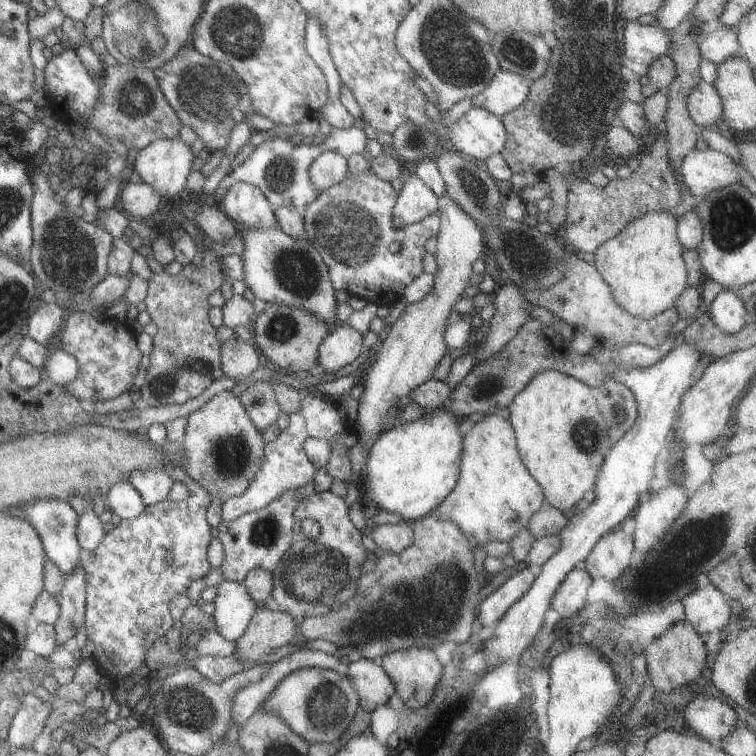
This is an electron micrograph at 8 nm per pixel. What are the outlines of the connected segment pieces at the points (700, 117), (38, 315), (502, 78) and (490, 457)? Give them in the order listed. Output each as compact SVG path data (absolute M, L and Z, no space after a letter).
M703 81L689 92L686 108L691 122L702 129L714 127L717 120L721 119L721 100L714 86Z
M37 302L32 307L23 327L23 335L34 342L47 345L47 342L59 330L65 320L68 307L60 307L56 303Z
M497 68L487 87L471 98L471 104L503 117L505 112L510 112L523 103L530 84L531 80L525 76Z
M499 413L485 415L462 437L458 470L453 490L430 514L439 520L449 520L465 536L473 536L479 546L483 547L489 540L507 543L517 532L526 528L529 518L541 507L541 486L525 470L517 453L512 427Z

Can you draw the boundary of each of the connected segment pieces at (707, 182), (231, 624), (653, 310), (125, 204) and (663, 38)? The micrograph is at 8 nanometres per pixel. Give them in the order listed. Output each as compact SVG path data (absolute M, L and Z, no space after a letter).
M709 148L694 149L681 160L676 177L687 187L691 196L699 200L713 193L713 190L739 183L737 169L738 165L725 153Z
M223 581L216 587L216 596L212 601L215 610L213 610L212 620L215 631L225 641L237 641L237 638L244 634L245 628L249 625L257 605L249 598L245 592L242 582Z
M649 212L630 221L613 238L603 242L594 251L595 270L611 292L611 298L634 318L649 319L674 306L686 286L687 274L683 263L683 250L677 241L676 218L669 212Z
M126 182L119 190L121 208L135 220L151 217L159 208L161 196L149 184Z
M629 21L621 34L623 51L620 53L620 67L629 69L637 79L646 76L649 64L666 55L670 44L670 32L651 26L641 26Z

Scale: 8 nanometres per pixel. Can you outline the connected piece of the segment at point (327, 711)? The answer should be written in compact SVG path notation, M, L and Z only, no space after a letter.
M319 667L299 669L283 676L271 692L273 694L261 702L258 710L271 710L277 714L281 722L289 726L289 730L308 744L337 741L359 707L355 690L347 676Z

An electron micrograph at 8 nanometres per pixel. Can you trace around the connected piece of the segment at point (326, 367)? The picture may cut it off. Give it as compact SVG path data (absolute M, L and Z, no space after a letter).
M338 324L319 346L317 370L335 373L353 362L363 351L363 337L357 330Z

